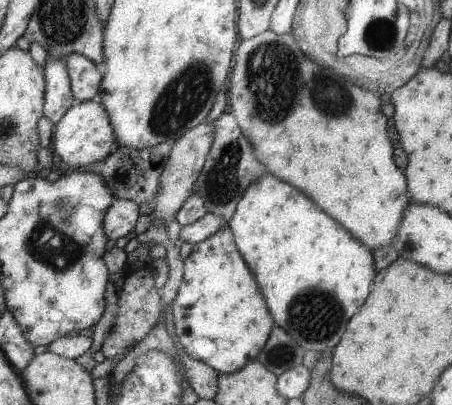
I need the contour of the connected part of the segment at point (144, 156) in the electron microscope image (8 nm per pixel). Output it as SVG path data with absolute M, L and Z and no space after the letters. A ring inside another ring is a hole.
M171 142L160 143L143 149L133 149L126 145L119 146L103 161L95 162L78 171L92 171L102 176L116 199L128 199L137 202L139 206L143 202L149 202L152 207L157 190L159 189L159 178L166 166L171 148Z

